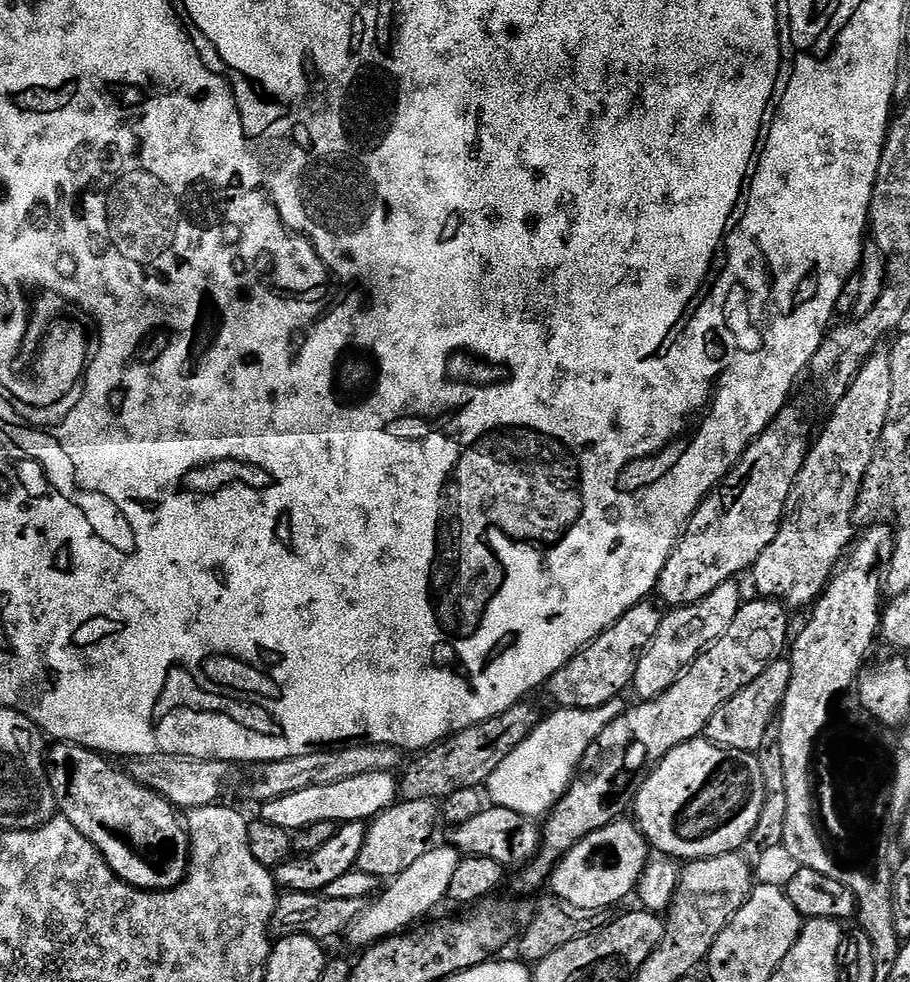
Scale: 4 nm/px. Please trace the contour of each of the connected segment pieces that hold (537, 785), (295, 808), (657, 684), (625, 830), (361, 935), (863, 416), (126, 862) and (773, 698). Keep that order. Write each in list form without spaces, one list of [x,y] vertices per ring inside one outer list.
[[[617,698],[597,708],[556,708],[553,716],[545,715],[536,729],[490,774],[487,799],[497,808],[514,810],[523,816],[547,817],[563,798],[590,742],[594,742],[614,718],[621,716],[625,707],[625,701]]]
[[[390,772],[358,774],[358,778],[346,778],[346,782],[334,782],[334,786],[310,786],[310,790],[298,790],[298,794],[286,794],[286,798],[263,801],[259,819],[274,822],[289,830],[299,830],[314,824],[347,822],[349,820],[371,821],[398,800],[398,780]]]
[[[727,582],[706,594],[700,601],[687,604],[684,608],[674,608],[664,612],[662,622],[658,626],[658,634],[650,641],[650,646],[642,654],[642,662],[638,662],[638,670],[632,679],[632,688],[640,700],[653,700],[658,694],[670,690],[680,675],[691,666],[694,658],[702,654],[726,630],[730,630],[730,622],[734,622],[734,614],[738,614],[742,597],[736,582]]]
[[[621,818],[612,824],[594,830],[582,842],[578,842],[559,864],[552,869],[550,877],[551,895],[557,896],[572,908],[581,908],[583,912],[599,912],[609,910],[615,904],[620,904],[628,895],[637,891],[640,875],[650,863],[650,845],[648,839],[641,834],[639,827],[631,819]]]
[[[451,846],[436,847],[429,847],[428,852],[422,854],[422,858],[418,858],[418,862],[414,862],[414,866],[410,866],[410,870],[402,870],[402,874],[398,874],[389,883],[392,885],[384,893],[381,891],[358,914],[358,918],[354,918],[354,922],[350,922],[346,939],[356,947],[356,950],[371,948],[373,944],[385,940],[388,936],[401,935],[405,930],[419,925],[425,918],[431,917],[433,915],[431,912],[440,903],[448,900],[450,881],[453,878],[454,870],[458,870],[458,862],[462,856]]]
[[[878,350],[866,358],[866,366],[858,370],[858,378],[854,378],[854,382],[850,382],[850,390],[842,394],[842,402],[831,409],[832,417],[825,422],[820,437],[817,440],[815,437],[809,447],[808,457],[804,459],[802,470],[790,490],[790,498],[784,508],[784,520],[780,523],[774,542],[770,542],[770,546],[766,546],[766,550],[762,550],[762,554],[752,563],[750,577],[756,587],[757,597],[779,600],[792,610],[803,604],[815,605],[820,599],[820,593],[827,587],[834,569],[853,541],[856,503],[866,478],[866,470],[870,470],[870,458],[874,458],[874,450],[882,438],[886,414],[890,414],[890,389],[890,358],[887,351]]]
[[[53,743],[47,749],[46,763],[59,815],[68,820],[70,826],[74,826],[78,834],[82,834],[82,838],[86,838],[100,851],[117,878],[143,892],[164,892],[181,884],[188,872],[190,845],[185,821],[171,802],[162,794],[139,784],[107,755],[91,752],[80,744]]]
[[[787,658],[773,660],[766,670],[762,670],[762,674],[758,674],[758,678],[754,678],[754,682],[750,682],[750,686],[738,690],[734,698],[714,710],[714,718],[710,718],[703,739],[730,750],[755,753],[762,746],[762,738],[766,738],[766,730],[773,727],[789,686],[790,662]]]

